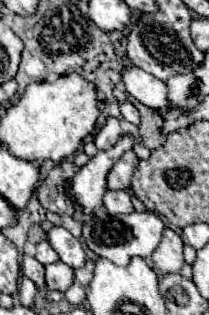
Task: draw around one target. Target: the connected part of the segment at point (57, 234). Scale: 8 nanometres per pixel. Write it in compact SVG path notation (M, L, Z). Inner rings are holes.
M55 226L49 234L47 234L49 244L53 246L53 250L59 254L61 262L65 262L71 268L81 268L87 262L87 254L83 244L65 228Z

